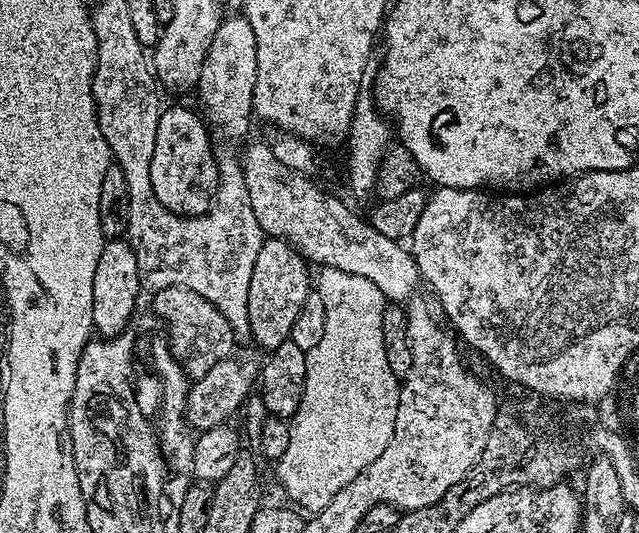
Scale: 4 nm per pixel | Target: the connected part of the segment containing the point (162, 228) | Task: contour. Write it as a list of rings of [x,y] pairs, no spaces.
[[[245,17],[238,19],[223,18],[216,29],[216,37],[212,37],[212,45],[208,45],[208,57],[204,57],[202,76],[198,79],[196,94],[202,102],[201,114],[212,132],[214,160],[218,162],[218,191],[214,202],[206,210],[205,215],[183,217],[173,215],[170,210],[154,211],[154,207],[142,207],[134,219],[128,219],[125,238],[132,253],[136,253],[136,269],[147,292],[153,293],[169,287],[192,289],[204,297],[224,315],[224,321],[232,325],[235,344],[251,342],[248,325],[248,285],[252,281],[252,269],[256,266],[256,256],[260,254],[264,236],[260,229],[260,221],[256,221],[256,212],[252,209],[252,201],[248,198],[248,187],[244,185],[242,172],[242,156],[244,142],[242,138],[250,131],[250,119],[254,115],[254,90],[256,89],[256,37]]]

